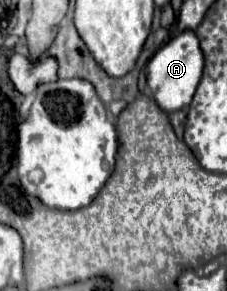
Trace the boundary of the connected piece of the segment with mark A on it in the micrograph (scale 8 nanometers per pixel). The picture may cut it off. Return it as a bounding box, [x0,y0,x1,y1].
[147,31,205,113]

